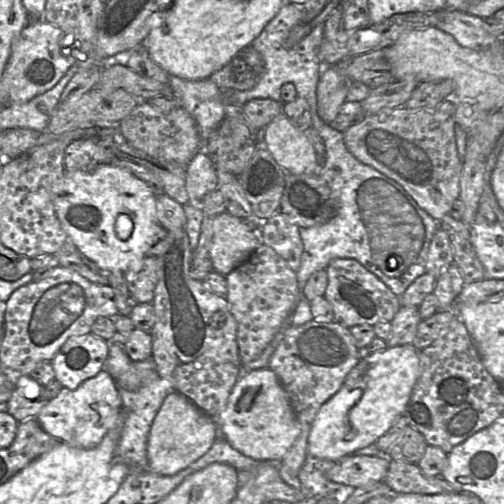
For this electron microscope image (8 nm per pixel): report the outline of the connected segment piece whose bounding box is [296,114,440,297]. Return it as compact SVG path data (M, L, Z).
M311 114L311 123L325 147L325 163L318 170L318 176L326 182L338 201L338 213L325 224L300 228L303 252L300 267L296 272L300 292L314 272L325 270L334 259L349 258L358 261L400 297L418 277L426 273L429 246L440 223L420 208L401 185L359 162L347 149L342 132L330 127L318 114Z

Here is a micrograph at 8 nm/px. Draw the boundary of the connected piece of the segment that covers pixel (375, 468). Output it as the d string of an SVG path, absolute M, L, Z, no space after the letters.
M349 455L336 461L328 471L328 478L354 488L384 481L390 459L384 455Z

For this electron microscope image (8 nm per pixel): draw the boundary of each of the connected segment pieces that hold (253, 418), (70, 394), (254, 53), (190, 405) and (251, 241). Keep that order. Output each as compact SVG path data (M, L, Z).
M269 368L242 372L220 416L220 427L234 449L257 461L281 461L301 433L288 393Z
M104 368L95 377L81 383L75 390L63 387L35 418L49 435L60 442L82 449L93 449L117 425L121 413L122 400L117 383Z
M251 42L250 45L241 49L222 69L213 73L209 79L221 91L246 91L258 83L264 71L264 59Z
M168 394L156 414L147 440L147 459L150 469L158 475L171 476L203 456L217 438L217 428L210 417L185 395Z
M227 211L213 221L213 238L210 259L214 271L226 276L262 244L260 232L255 233L245 221Z

